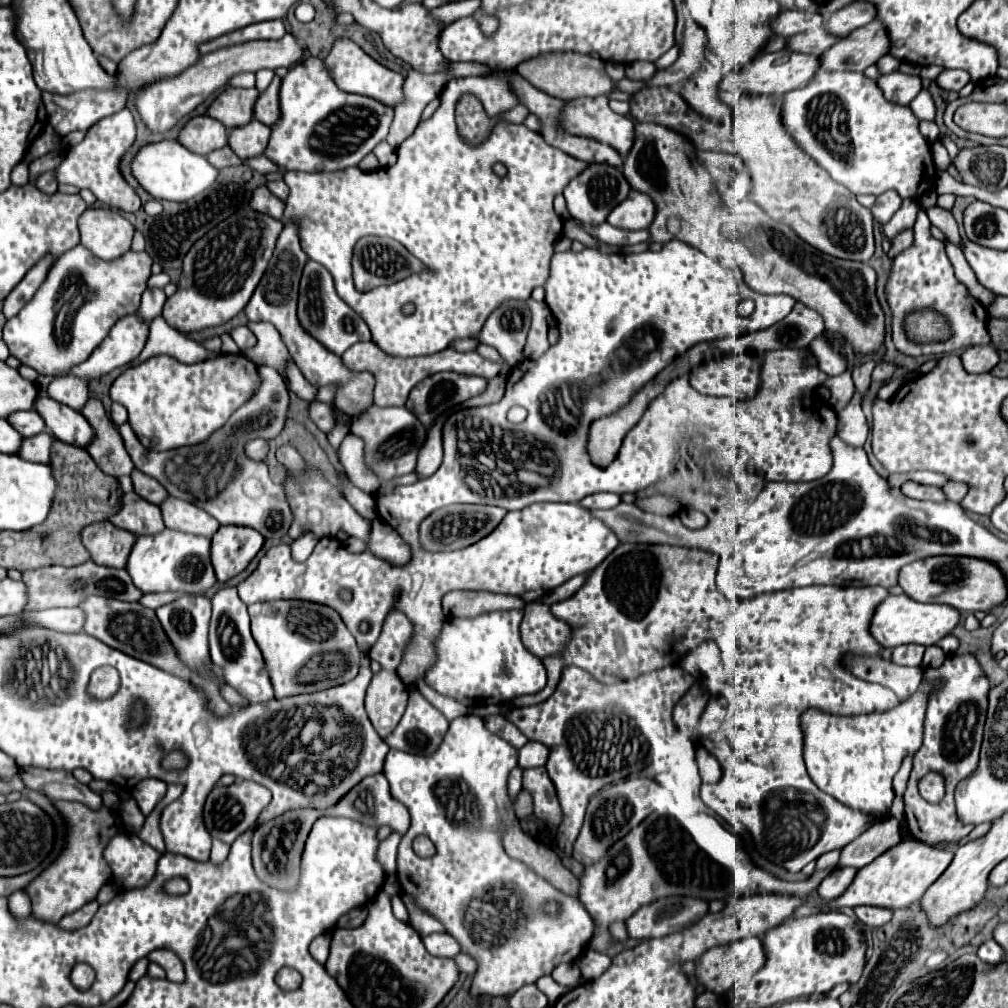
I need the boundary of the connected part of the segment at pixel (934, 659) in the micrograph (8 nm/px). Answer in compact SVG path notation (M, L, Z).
M929 646L925 650L925 658L923 658L923 668L937 668L937 664L941 664L941 660L945 660L945 652L939 646Z

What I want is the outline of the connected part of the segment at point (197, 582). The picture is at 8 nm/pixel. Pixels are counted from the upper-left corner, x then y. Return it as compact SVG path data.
M165 530L157 536L141 536L137 538L127 570L133 578L133 584L141 592L191 592L205 594L215 582L215 572L209 558L211 540L205 536L183 534L177 530Z

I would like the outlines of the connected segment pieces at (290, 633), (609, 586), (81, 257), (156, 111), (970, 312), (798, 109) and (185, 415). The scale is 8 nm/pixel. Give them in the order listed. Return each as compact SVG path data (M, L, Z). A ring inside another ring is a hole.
M271 600L251 604L249 616L253 638L265 656L275 698L325 690L357 676L361 650L333 608L305 600Z
M633 542L619 544L597 568L591 570L585 584L571 598L551 604L555 616L569 622L575 628L573 640L563 656L543 658L549 678L547 686L541 692L537 692L537 696L521 696L521 700L513 700L513 706L533 706L545 702L555 692L563 666L567 664L591 670L591 674L603 684L631 680L637 678L639 674L663 668L665 664L679 664L689 650L709 640L705 638L705 634L713 624L713 620L723 620L727 616L727 600L715 586L717 562L719 562L717 554L699 548L681 548L671 544L633 544ZM699 598L709 598L709 602L705 602L709 606L699 608L697 606Z
M77 244L69 252L61 254L51 266L47 280L41 284L31 302L3 328L3 340L9 346L11 356L19 358L21 364L35 368L39 374L57 376L57 372L67 372L71 364L79 364L89 358L89 354L107 338L115 322L137 310L141 294L147 288L147 278L151 276L151 256L147 252L127 252L121 260L103 262L93 258L93 254Z
M285 34L281 40L253 40L243 44L225 46L219 50L213 50L209 54L199 56L199 60L183 70L177 76L161 78L151 84L145 84L143 88L135 90L135 108L143 120L143 124L151 132L169 132L181 118L185 118L189 112L193 112L203 100L207 100L215 90L227 86L227 82L241 72L257 72L263 68L275 70L279 66L293 68L297 62L301 62L305 56L305 46L297 42L293 34Z
M925 210L917 212L917 222L915 222L915 242L911 248L903 250L895 260L893 260L893 270L887 280L885 292L889 306L893 310L893 342L895 346L909 354L909 356L919 356L919 354L947 354L955 352L961 348L969 346L979 346L979 344L991 344L991 336L987 332L987 312L981 302L977 302L965 284L961 284L955 274L953 266L945 254L945 244L941 240L935 240L929 234L929 218ZM915 310L935 310L939 312L949 326L949 338L939 340L939 342L913 342L907 336L905 330L905 320L911 312Z
M817 72L813 84L787 92L783 96L783 124L795 138L795 142L809 156L813 156L813 160L821 168L825 168L835 182L843 184L857 196L879 196L887 190L895 190L903 198L919 198L921 194L933 190L935 164L931 156L931 146L919 134L919 120L913 116L909 106L899 106L885 100L877 82L867 78L863 72Z
M223 354L217 360L207 360L205 364L181 364L171 356L153 356L145 362L128 368L112 384L109 390L111 400L123 404L129 412L129 424L137 438L149 450L171 450L185 444L197 444L213 430L217 430L225 420L241 406L247 396L257 390L259 376L257 366L243 354Z

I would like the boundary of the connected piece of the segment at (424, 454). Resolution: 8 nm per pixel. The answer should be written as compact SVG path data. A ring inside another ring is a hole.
M433 426L419 452L415 472L419 474L419 478L427 478L441 466L441 460L443 460L443 430L441 426Z

